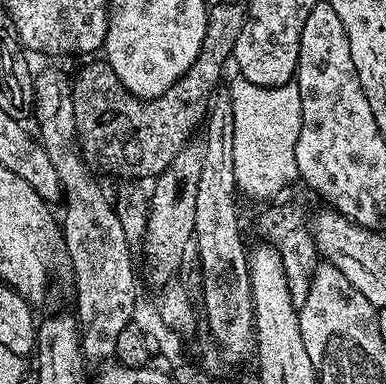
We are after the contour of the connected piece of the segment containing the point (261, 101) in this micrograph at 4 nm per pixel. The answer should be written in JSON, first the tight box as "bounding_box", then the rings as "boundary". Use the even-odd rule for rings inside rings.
{"bounding_box":[228,76,303,199],"boundary":[[[242,76],[234,79],[228,94],[234,113],[236,186],[243,194],[266,199],[299,178],[295,151],[302,128],[303,92],[294,81],[284,86],[264,87],[254,85]]]}

